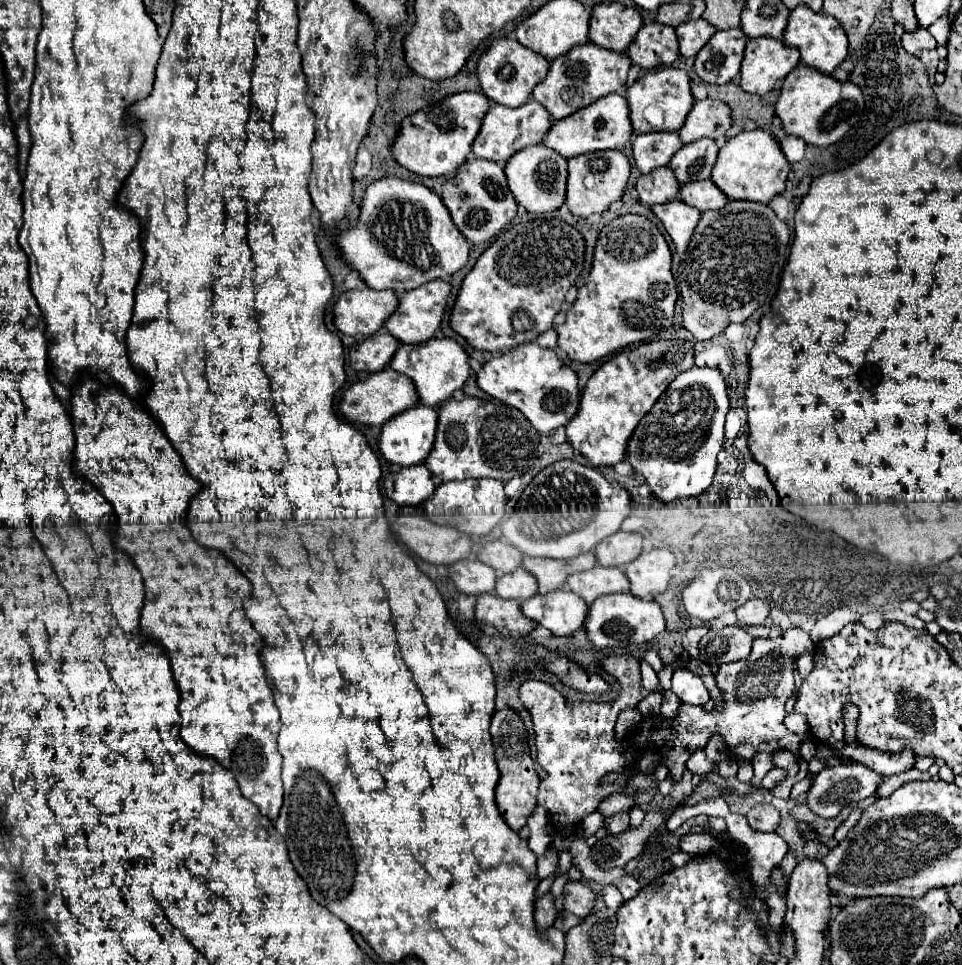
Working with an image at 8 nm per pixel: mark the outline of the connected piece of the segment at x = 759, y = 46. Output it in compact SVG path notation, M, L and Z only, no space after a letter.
M756 38L748 40L744 48L744 60L740 68L740 88L750 94L770 92L778 80L786 78L800 62L796 48L784 46L782 40Z

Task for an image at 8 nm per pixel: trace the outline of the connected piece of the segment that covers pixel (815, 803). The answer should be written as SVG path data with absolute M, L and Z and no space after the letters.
M838 764L832 768L822 768L820 774L816 774L816 778L814 778L814 786L808 790L806 806L822 818L834 818L846 806L850 806L850 802L860 802L860 800L872 796L882 780L884 780L882 774L870 770L862 764Z

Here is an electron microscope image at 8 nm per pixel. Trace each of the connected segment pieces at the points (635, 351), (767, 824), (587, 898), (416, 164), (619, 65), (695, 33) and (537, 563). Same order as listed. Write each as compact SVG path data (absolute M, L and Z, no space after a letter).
M652 340L618 352L586 382L578 412L566 424L566 440L592 466L612 466L624 460L622 450L626 450L626 438L630 438L634 426L638 426L638 422L650 412L668 384L692 366L694 346L686 340Z
M756 806L746 814L746 820L756 832L774 832L780 822L780 812L774 806Z
M568 882L564 896L564 910L576 914L578 918L586 918L596 904L594 890L582 882Z
M460 92L446 96L400 122L400 130L392 144L394 160L406 170L418 176L448 176L462 166L472 142L478 136L484 114L490 108L490 100L480 92Z
M592 42L574 46L570 52L562 54L562 58L554 58L550 62L550 70L542 82L538 82L532 90L532 98L538 100L554 120L566 118L576 110L596 102L598 98L620 90L626 84L626 76L632 62L622 52L610 52Z
M696 18L690 22L684 22L676 28L676 36L678 36L678 54L680 58L694 58L702 46L706 46L706 42L712 38L714 28L704 20L704 18Z
M524 558L522 568L538 580L538 594L560 590L566 578L580 570L576 568L576 560L566 562L566 560L550 560L550 558Z

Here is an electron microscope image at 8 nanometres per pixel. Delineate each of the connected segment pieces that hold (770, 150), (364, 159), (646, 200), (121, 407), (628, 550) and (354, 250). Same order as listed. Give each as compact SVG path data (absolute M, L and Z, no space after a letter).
M758 128L736 134L720 148L716 166L712 170L712 182L726 194L728 200L750 200L768 204L774 196L784 192L788 172L790 164L784 158L776 138L770 132Z
M360 144L358 148L358 156L356 156L356 164L354 164L354 170L352 170L352 176L354 180L362 180L372 168L372 158L370 158L370 152L366 150L364 144Z
M666 166L640 176L636 180L636 192L638 192L640 204L654 206L654 204L664 204L674 200L678 196L680 184L672 174L674 172Z
M84 376L72 390L72 422L76 434L74 472L90 480L90 484L114 506L116 522L120 524L114 532L114 544L132 556L136 568L144 576L146 602L140 626L144 634L162 644L170 656L174 680L182 696L178 706L182 716L182 740L196 754L214 758L230 770L236 776L240 792L260 808L262 816L274 822L280 814L284 794L280 778L282 756L276 748L280 714L274 706L274 694L260 660L264 642L254 632L244 612L244 600L250 596L252 584L222 552L194 542L186 526L186 510L202 484L186 472L180 454L176 454L154 418L142 404L138 406L138 402L122 394L122 388L118 386L102 386L98 380Z
M616 532L596 546L596 560L600 566L624 566L642 552L642 536L632 532Z
M382 178L368 184L360 202L360 214L356 218L356 224L338 234L336 246L340 250L340 258L360 274L368 288L394 290L398 294L436 278L450 280L454 272L464 268L470 252L462 234L454 230L454 222L450 222L450 214L442 206L442 200L430 188L402 178Z

